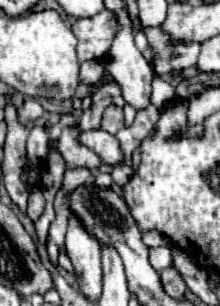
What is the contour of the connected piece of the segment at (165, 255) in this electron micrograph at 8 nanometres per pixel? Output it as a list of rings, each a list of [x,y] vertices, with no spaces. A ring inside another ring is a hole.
[[[157,247],[157,249],[151,249],[149,261],[151,261],[151,265],[153,265],[157,271],[171,267],[171,265],[173,265],[171,249],[169,249],[169,247]]]

